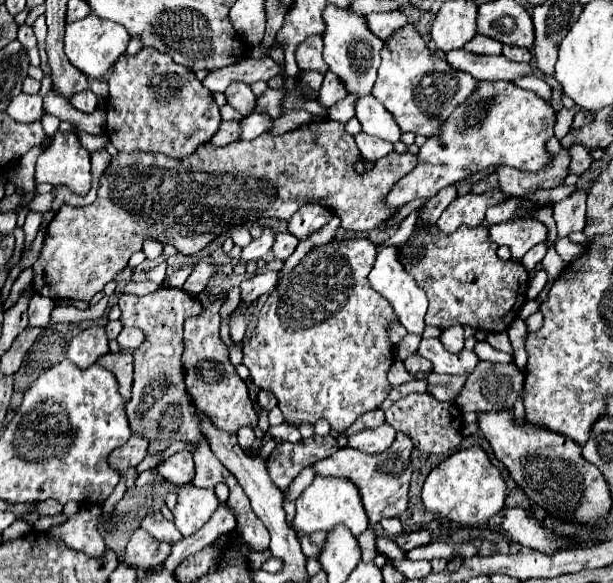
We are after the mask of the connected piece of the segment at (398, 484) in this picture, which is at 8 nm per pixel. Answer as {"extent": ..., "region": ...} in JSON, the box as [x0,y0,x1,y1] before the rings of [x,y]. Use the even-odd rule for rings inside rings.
{"extent":[315,432,413,525],"region":[[[397,432],[393,445],[383,453],[371,455],[371,453],[363,453],[353,447],[345,447],[345,449],[339,449],[337,453],[333,453],[331,457],[315,463],[315,471],[317,471],[317,475],[327,475],[327,477],[333,475],[333,477],[351,479],[361,493],[369,523],[377,525],[381,519],[399,517],[407,509],[407,499],[409,499],[407,493],[409,493],[409,481],[411,481],[411,473],[413,473],[411,445],[413,445],[413,441],[405,433]],[[403,453],[405,455],[409,453],[407,461],[403,461],[405,459],[405,457],[401,457]],[[387,461],[389,461],[389,469],[387,469]]]}

